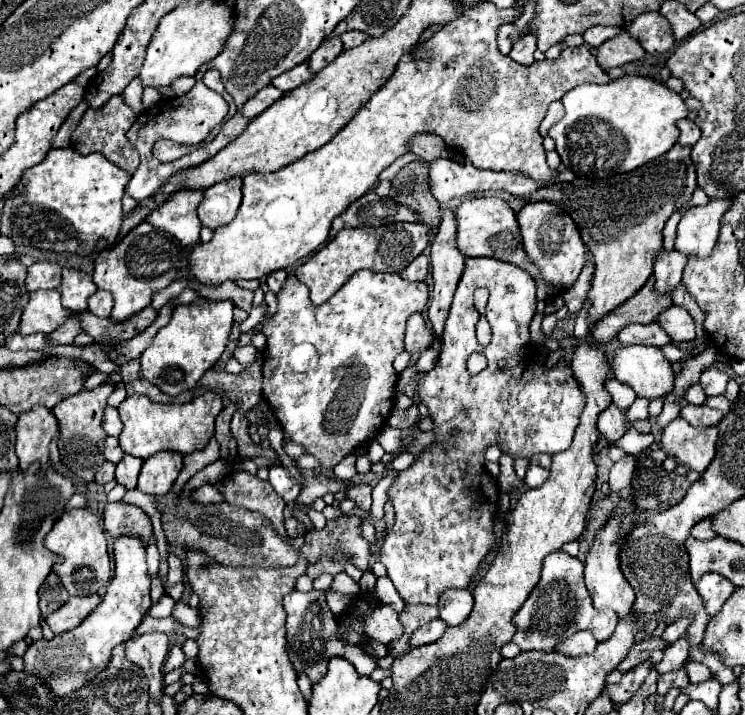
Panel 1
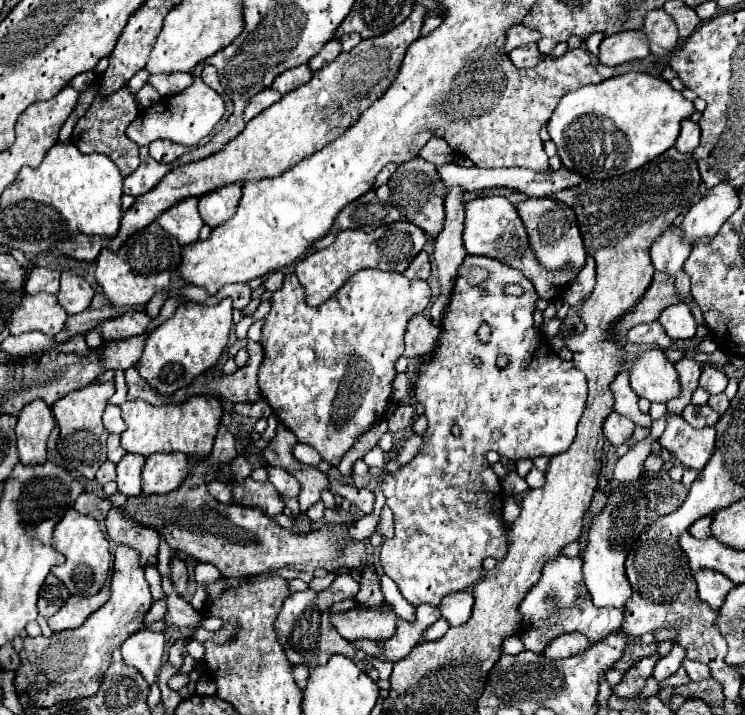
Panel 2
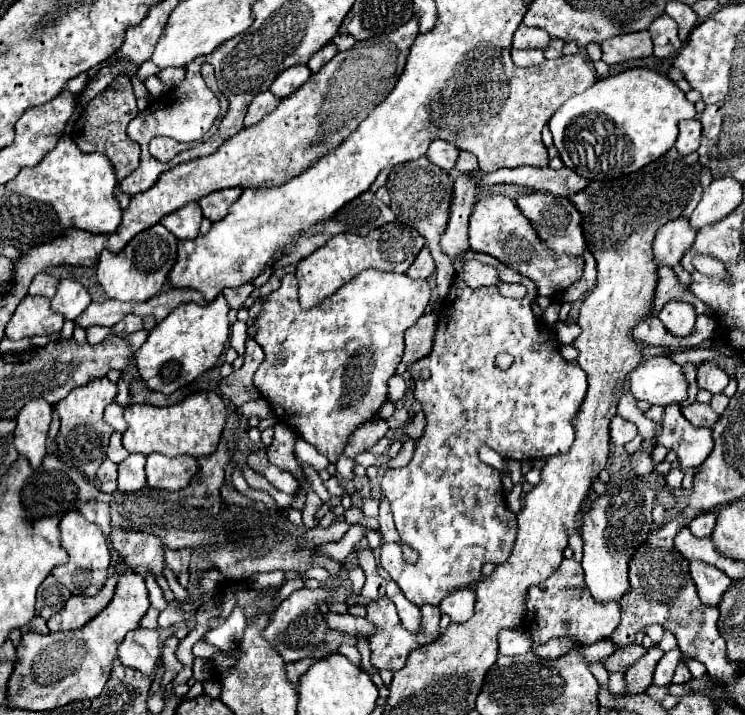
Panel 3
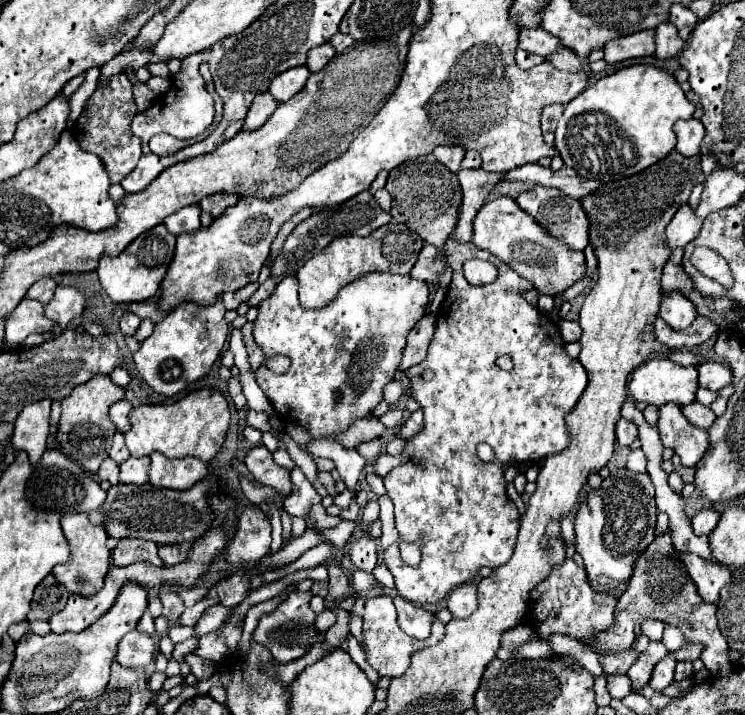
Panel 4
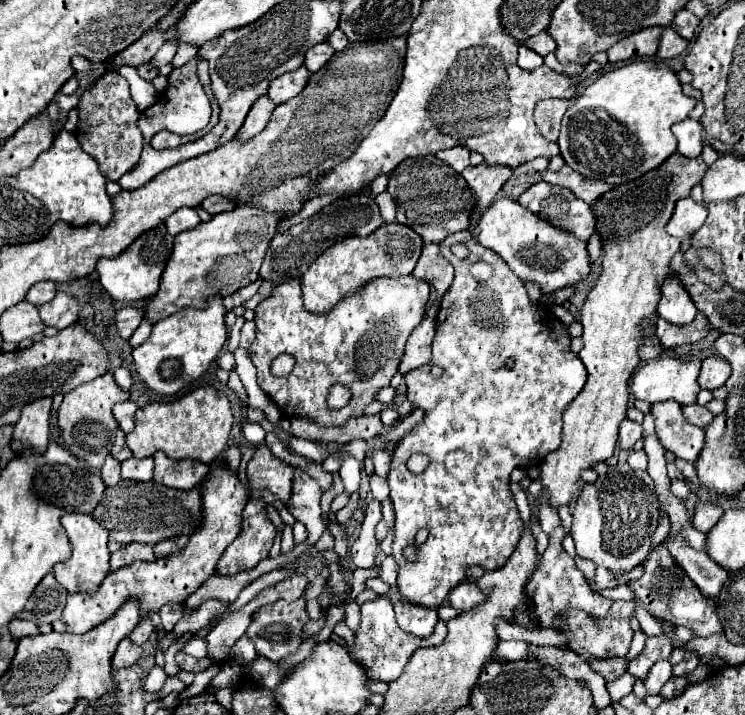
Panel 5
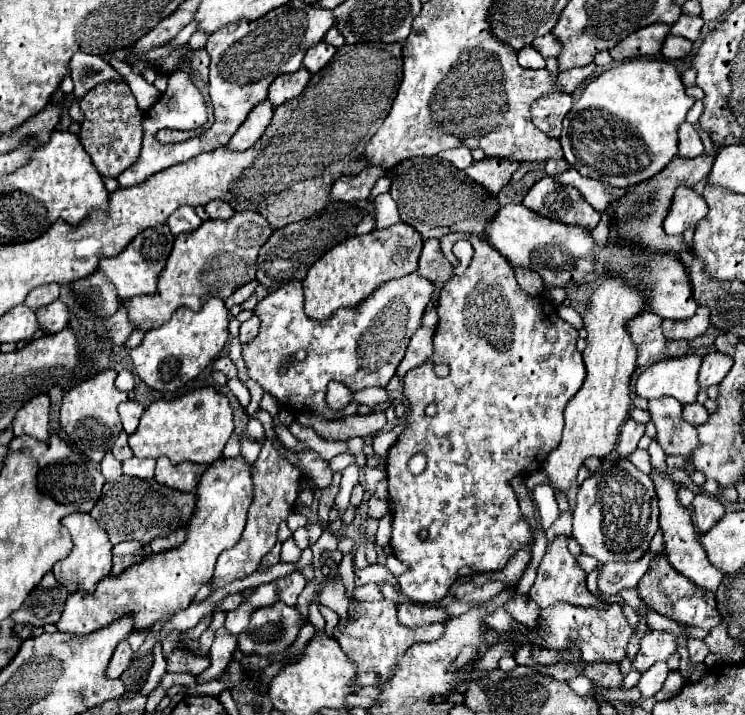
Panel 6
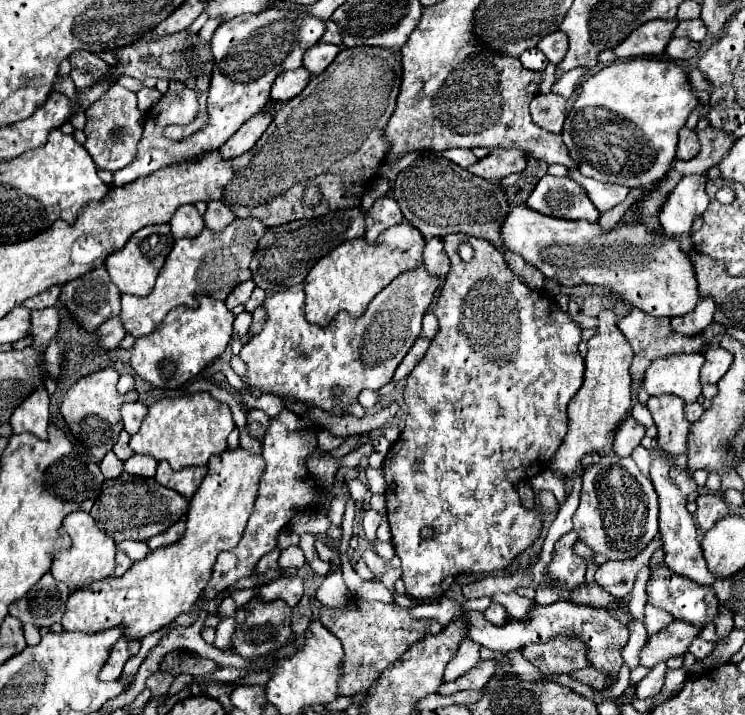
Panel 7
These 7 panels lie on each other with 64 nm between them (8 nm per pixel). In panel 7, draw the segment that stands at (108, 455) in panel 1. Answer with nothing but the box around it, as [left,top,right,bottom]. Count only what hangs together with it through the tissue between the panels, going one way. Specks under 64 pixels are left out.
[112,432,134,462]

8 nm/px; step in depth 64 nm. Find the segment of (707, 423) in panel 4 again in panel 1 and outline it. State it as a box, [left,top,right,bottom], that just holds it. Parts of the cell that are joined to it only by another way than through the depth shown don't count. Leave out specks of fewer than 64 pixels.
[680,404,724,428]

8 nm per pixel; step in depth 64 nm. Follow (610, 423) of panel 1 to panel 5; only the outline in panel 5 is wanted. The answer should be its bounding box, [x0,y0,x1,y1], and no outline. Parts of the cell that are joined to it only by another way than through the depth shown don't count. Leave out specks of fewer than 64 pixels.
[618,418,642,450]

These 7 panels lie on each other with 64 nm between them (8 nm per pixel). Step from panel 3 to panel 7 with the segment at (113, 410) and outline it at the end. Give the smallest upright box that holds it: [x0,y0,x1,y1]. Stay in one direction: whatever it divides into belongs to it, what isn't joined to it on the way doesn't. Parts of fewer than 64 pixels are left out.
[120,402,146,434]

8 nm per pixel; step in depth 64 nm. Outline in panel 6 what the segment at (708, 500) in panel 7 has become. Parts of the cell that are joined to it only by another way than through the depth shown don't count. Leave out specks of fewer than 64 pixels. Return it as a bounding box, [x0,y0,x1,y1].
[692,494,724,534]

